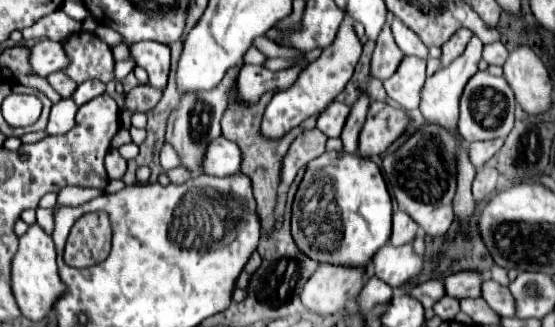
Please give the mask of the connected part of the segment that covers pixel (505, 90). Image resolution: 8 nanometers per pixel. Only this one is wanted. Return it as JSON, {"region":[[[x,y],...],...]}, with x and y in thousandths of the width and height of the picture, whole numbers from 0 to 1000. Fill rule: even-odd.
{"region":[[[858,220],[829,300],[829,361],[825,361],[825,404],[836,434],[858,428],[890,428],[912,422],[926,385],[926,324],[930,300],[923,269],[908,239],[894,239],[879,220]]]}

